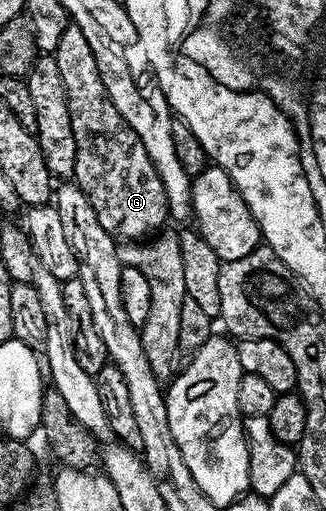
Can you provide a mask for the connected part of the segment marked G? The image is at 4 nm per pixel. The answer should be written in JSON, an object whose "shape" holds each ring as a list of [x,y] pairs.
{"shape":[[[66,23],[63,38],[59,38],[55,55],[59,62],[59,74],[63,74],[63,86],[67,90],[71,130],[75,130],[75,170],[72,179],[83,190],[83,194],[87,194],[95,210],[95,218],[99,218],[99,226],[103,226],[103,230],[107,230],[110,236],[125,242],[137,242],[142,238],[152,237],[162,227],[160,224],[170,219],[169,203],[167,194],[163,190],[163,182],[147,150],[143,150],[139,134],[135,134],[135,130],[127,126],[119,110],[115,110],[111,98],[107,98],[103,78],[99,78],[99,66],[95,62],[95,54],[91,54],[87,37],[83,35],[83,30],[79,30],[77,24]]]}

